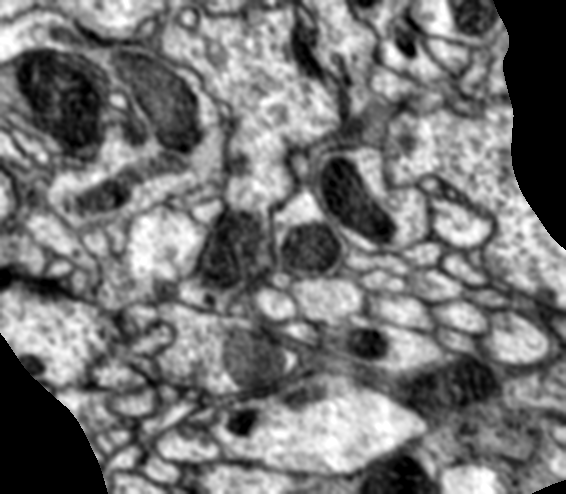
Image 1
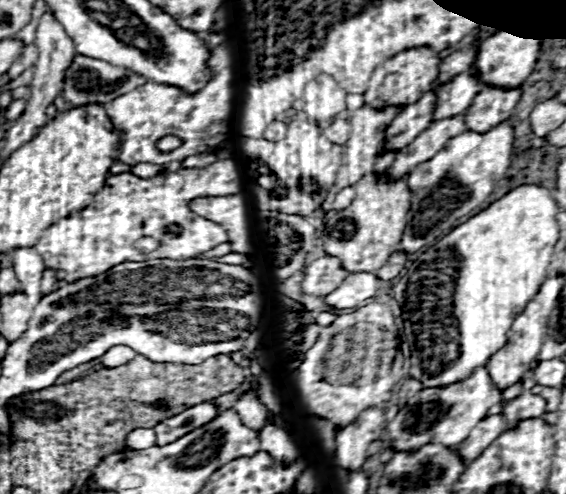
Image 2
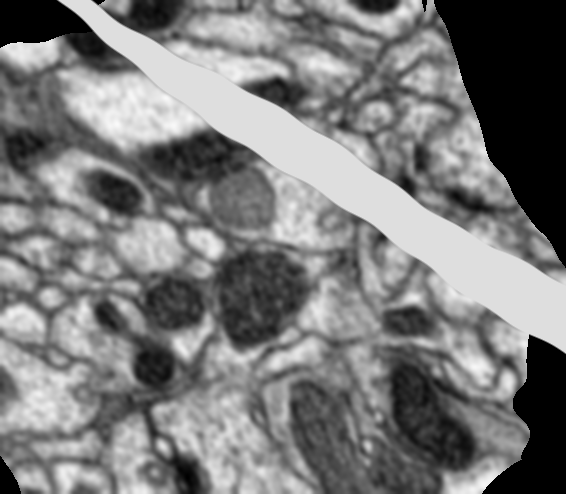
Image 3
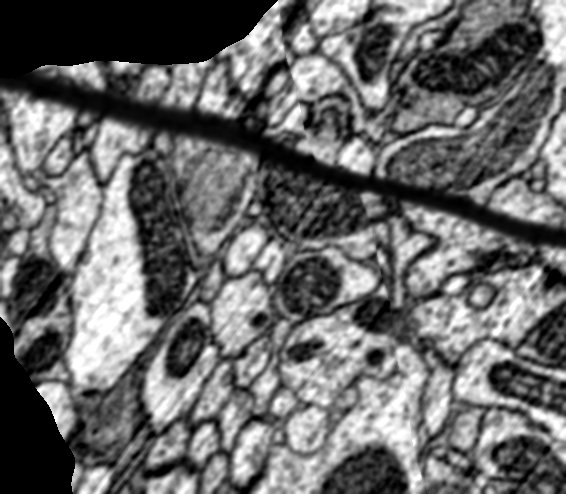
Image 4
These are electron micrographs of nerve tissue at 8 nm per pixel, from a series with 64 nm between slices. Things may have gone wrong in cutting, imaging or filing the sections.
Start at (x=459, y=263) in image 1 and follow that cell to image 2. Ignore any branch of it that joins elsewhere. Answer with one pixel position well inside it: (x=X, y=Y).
(x=407, y=77)

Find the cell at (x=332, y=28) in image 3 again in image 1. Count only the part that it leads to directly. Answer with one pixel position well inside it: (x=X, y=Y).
(x=156, y=471)

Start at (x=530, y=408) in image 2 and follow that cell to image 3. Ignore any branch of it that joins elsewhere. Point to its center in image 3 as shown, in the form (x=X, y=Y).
(x=288, y=7)

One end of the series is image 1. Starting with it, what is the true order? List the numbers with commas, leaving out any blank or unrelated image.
1, 3, 4, 2

